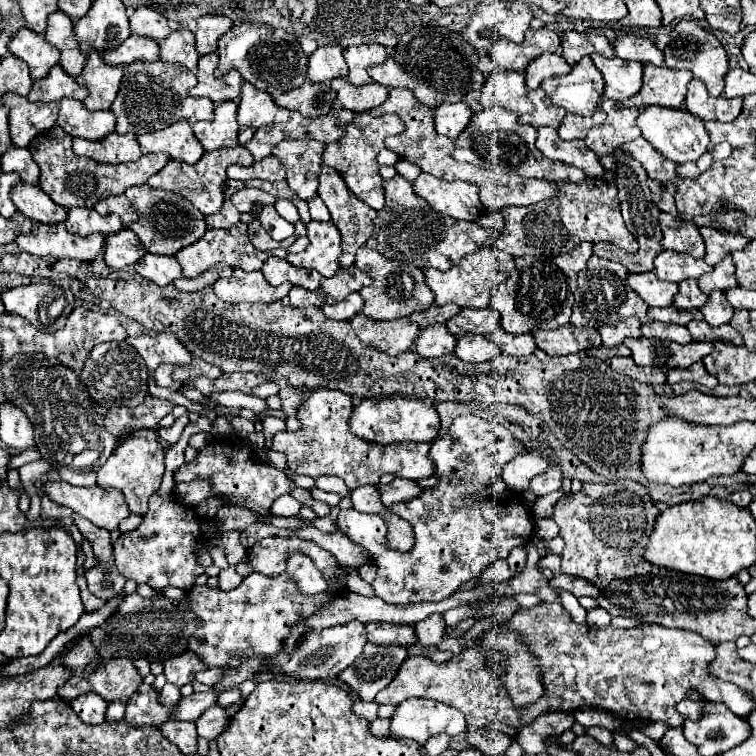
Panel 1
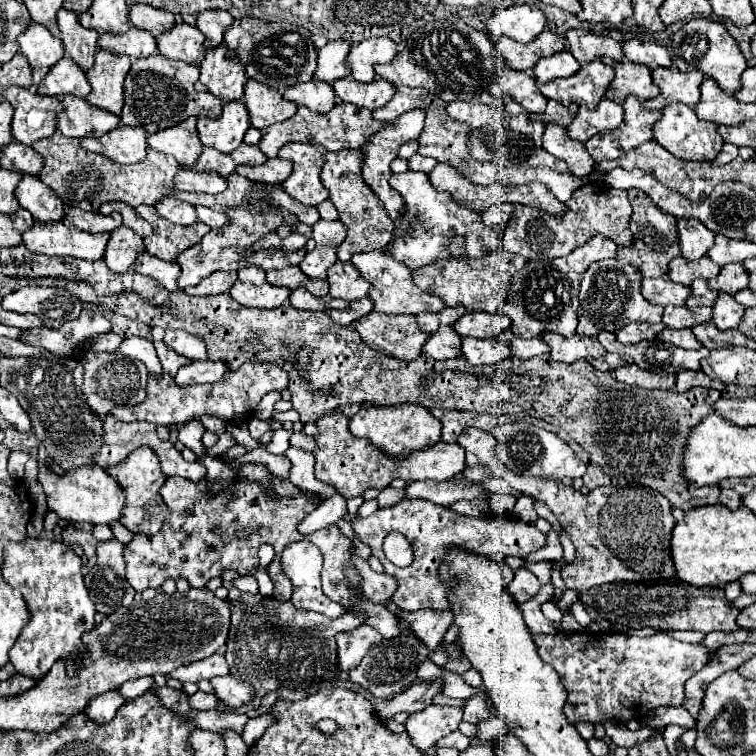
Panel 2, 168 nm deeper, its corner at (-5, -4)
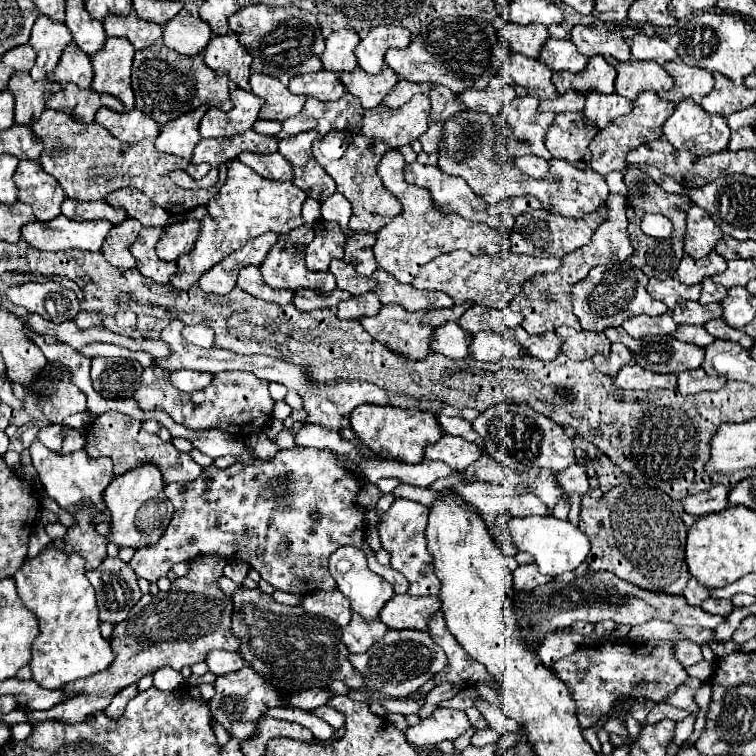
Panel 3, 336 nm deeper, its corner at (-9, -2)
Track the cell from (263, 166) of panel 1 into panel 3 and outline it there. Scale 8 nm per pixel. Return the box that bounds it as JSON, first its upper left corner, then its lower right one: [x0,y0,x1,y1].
[239,153,293,181]

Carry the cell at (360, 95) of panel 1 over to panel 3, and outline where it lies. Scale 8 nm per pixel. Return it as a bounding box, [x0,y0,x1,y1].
[339,67,399,109]

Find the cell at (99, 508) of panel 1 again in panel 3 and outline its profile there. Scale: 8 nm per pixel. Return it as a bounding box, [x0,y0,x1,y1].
[31,441,113,515]

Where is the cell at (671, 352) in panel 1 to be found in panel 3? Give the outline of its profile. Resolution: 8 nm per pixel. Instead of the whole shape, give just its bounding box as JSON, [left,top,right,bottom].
[605,327,703,373]

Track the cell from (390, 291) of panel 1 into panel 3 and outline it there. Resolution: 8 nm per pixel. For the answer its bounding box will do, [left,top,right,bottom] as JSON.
[371,268,453,311]

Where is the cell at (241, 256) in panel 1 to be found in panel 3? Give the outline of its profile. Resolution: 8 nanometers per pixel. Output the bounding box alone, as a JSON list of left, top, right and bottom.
[171,159,307,289]

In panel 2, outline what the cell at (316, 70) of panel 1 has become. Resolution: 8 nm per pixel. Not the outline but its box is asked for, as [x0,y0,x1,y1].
[315,39,351,83]

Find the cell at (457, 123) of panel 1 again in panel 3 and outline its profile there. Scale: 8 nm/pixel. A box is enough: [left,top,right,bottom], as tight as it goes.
[457,85,515,117]

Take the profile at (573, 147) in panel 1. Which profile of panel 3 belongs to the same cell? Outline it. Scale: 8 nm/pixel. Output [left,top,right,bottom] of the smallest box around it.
[545,113,597,169]

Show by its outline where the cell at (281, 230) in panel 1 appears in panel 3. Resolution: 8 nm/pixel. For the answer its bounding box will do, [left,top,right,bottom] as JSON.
[261,227,337,293]

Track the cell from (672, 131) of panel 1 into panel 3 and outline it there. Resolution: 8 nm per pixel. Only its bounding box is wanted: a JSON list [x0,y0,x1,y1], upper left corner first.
[663,99,731,157]

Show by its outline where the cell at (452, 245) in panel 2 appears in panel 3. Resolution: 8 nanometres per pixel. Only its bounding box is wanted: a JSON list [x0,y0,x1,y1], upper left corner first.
[373,149,507,283]

